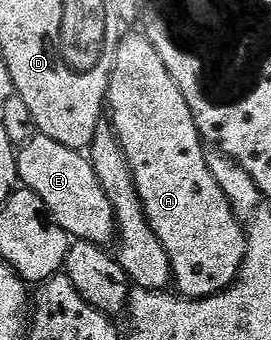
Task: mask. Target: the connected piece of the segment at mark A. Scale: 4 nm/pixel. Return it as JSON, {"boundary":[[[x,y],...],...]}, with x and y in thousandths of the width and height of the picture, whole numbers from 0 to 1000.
{"boundary":[[[506,91],[476,109],[458,109],[428,132],[428,159],[410,159],[406,191],[413,179],[413,203],[399,215],[399,294],[391,300],[391,332],[406,347],[417,391],[428,394],[435,421],[450,432],[450,444],[472,471],[472,491],[487,506],[487,526],[502,541],[502,562],[531,600],[531,629],[546,647],[546,665],[568,679],[568,691],[583,691],[583,703],[598,715],[598,726],[613,738],[613,750],[635,776],[635,826],[653,838],[661,871],[697,879],[749,879],[756,874],[786,874],[793,862],[812,862],[823,850],[838,850],[886,812],[886,776],[900,771],[900,724],[908,718],[908,674],[889,653],[871,647],[871,635],[856,629],[849,597],[834,585],[834,574],[819,574],[819,550],[804,550],[790,515],[775,515],[775,491],[760,491],[760,468],[753,465],[760,438],[745,424],[745,406],[731,374],[716,362],[716,338],[701,338],[701,315],[686,315],[672,268],[657,256],[638,206],[627,200],[624,182],[605,179],[594,156],[561,135],[561,124],[535,109],[528,94]]]}

